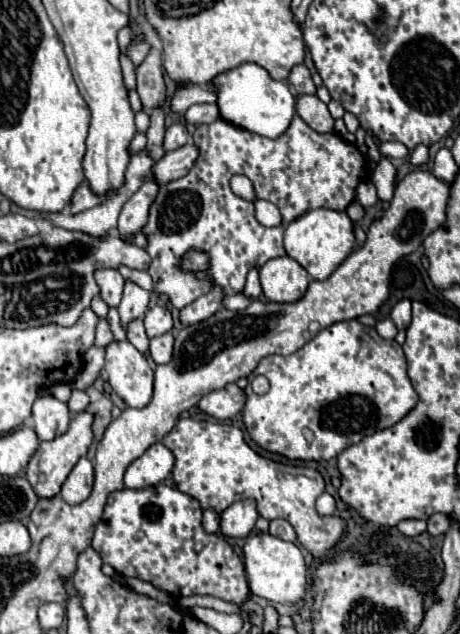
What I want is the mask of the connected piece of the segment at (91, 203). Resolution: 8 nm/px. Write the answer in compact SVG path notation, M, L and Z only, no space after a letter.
M82 182L76 192L74 192L74 198L72 198L72 204L70 204L70 212L72 214L78 214L82 210L88 210L88 208L94 208L102 202L106 202L110 198L110 194L94 194L90 190L90 186L86 182Z

